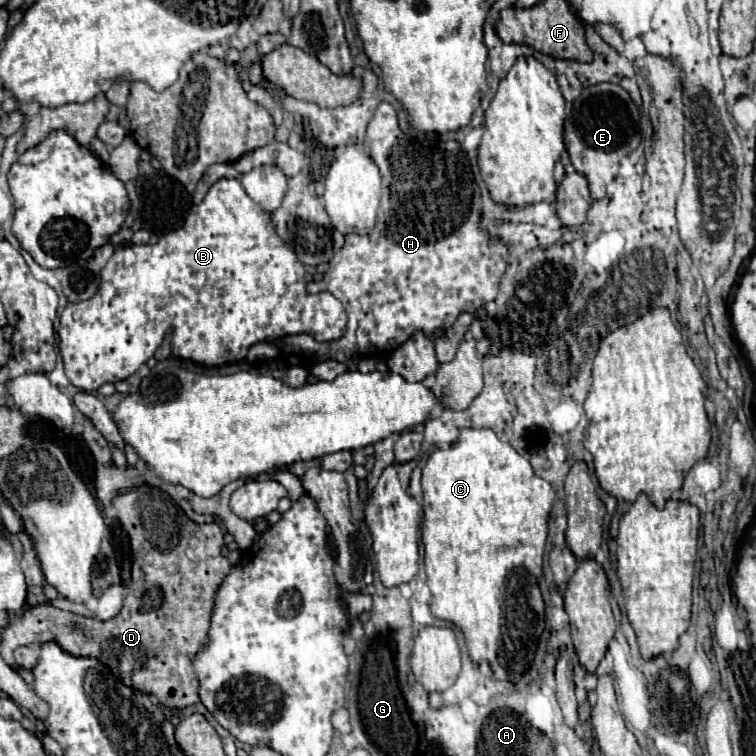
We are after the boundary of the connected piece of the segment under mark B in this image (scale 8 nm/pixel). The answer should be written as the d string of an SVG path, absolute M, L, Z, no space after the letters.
M235 178L217 180L201 204L193 206L185 224L165 234L157 244L117 246L111 260L101 270L97 294L85 302L71 302L59 322L59 352L65 374L73 386L95 392L103 382L125 380L145 364L171 330L173 356L205 366L239 362L249 346L273 342L285 334L311 334L317 342L341 338L347 326L343 304L329 292L305 292L305 270L293 248L277 236L269 214L247 194L235 196Z

